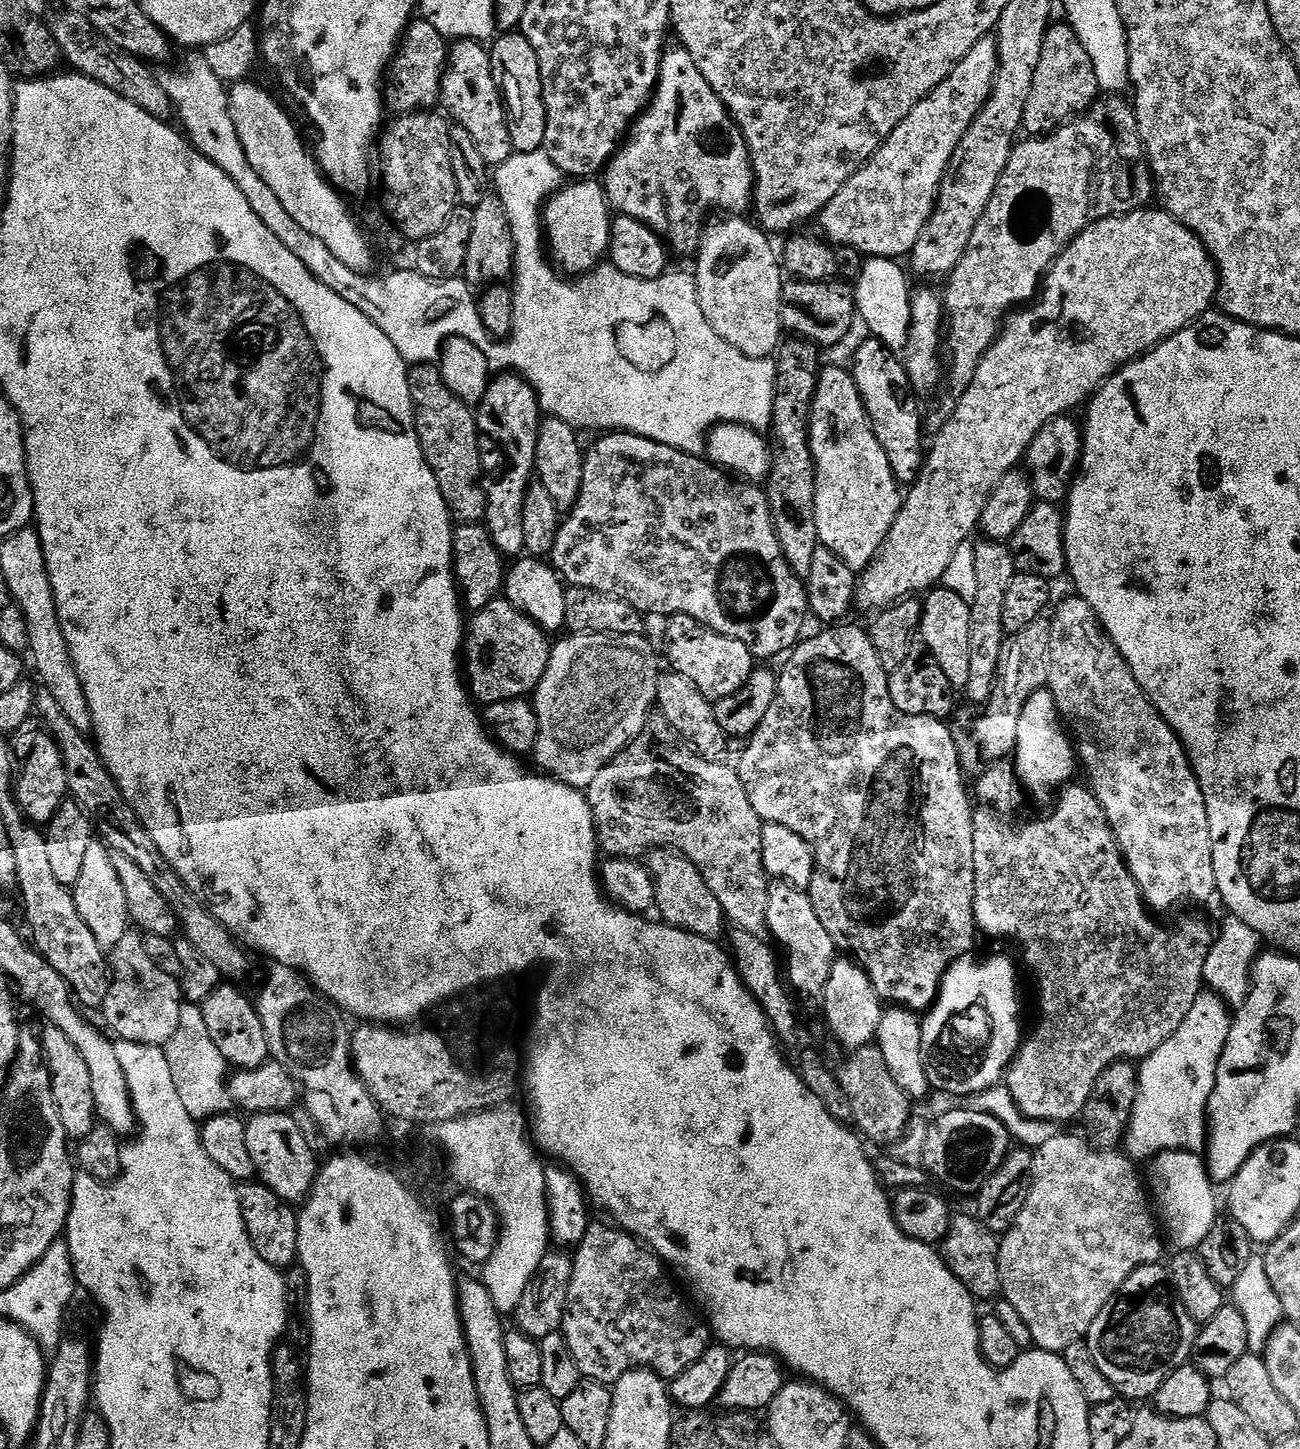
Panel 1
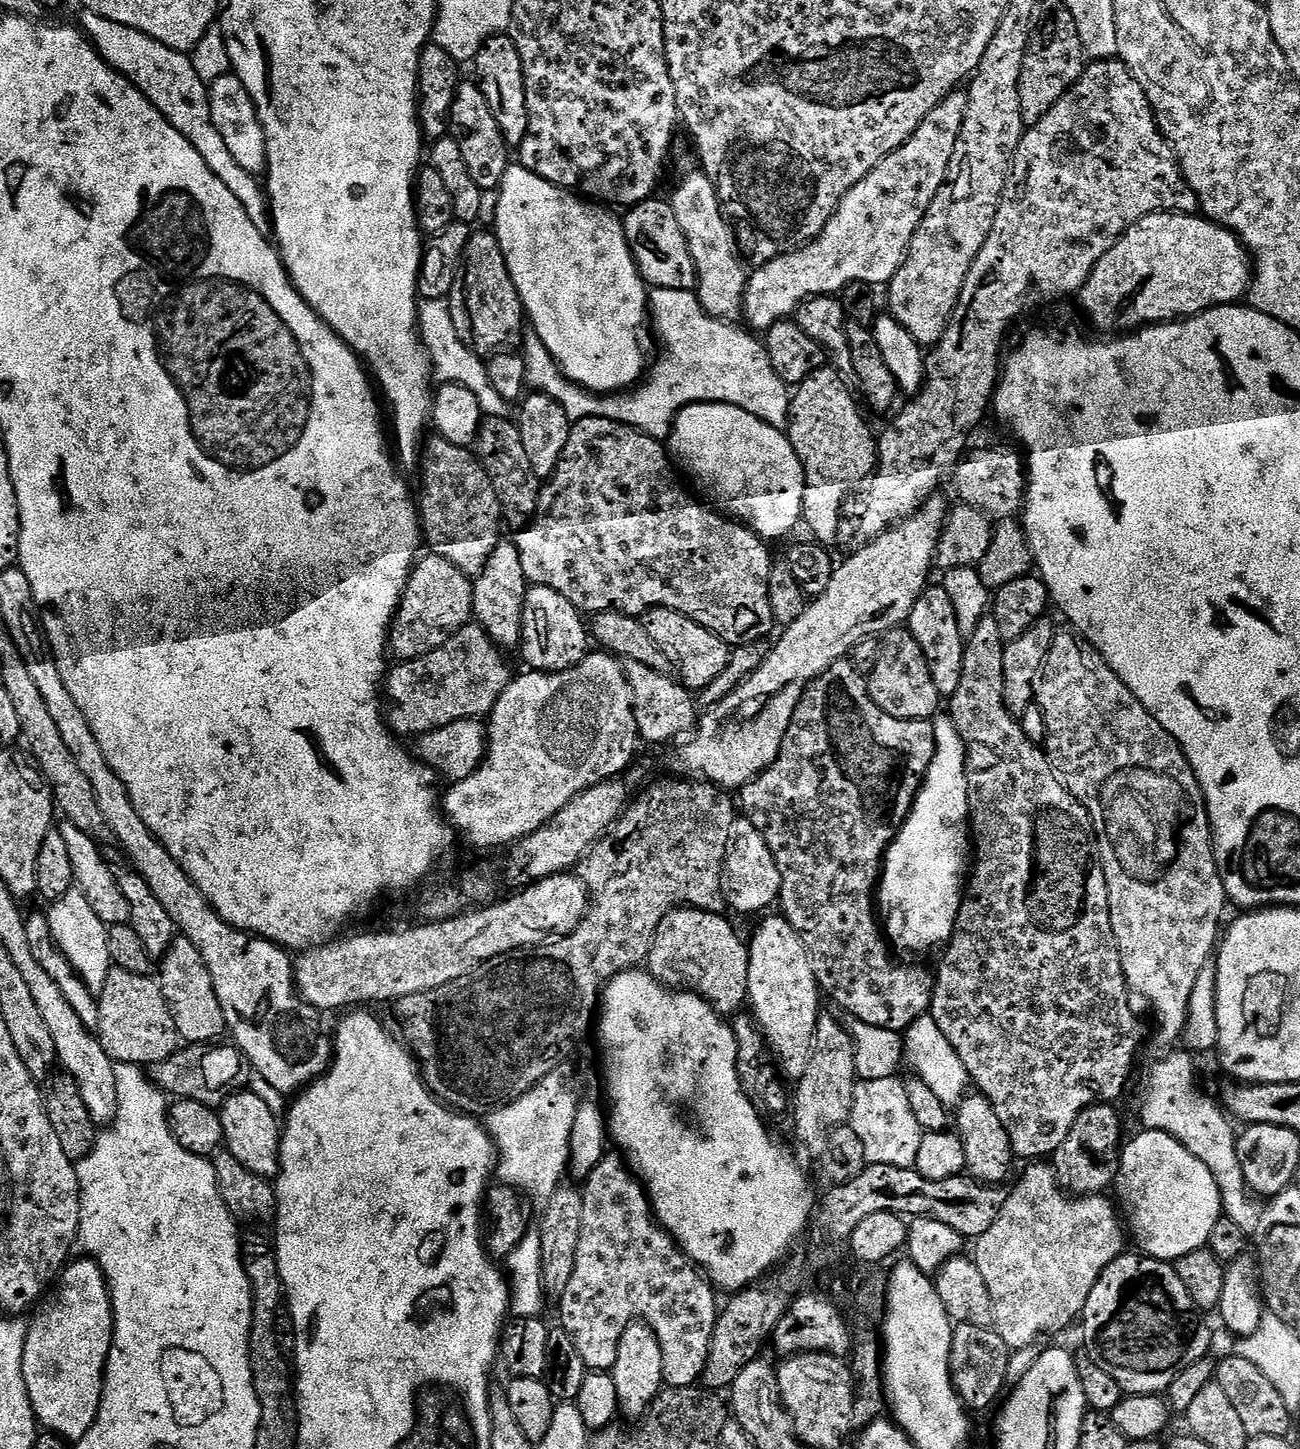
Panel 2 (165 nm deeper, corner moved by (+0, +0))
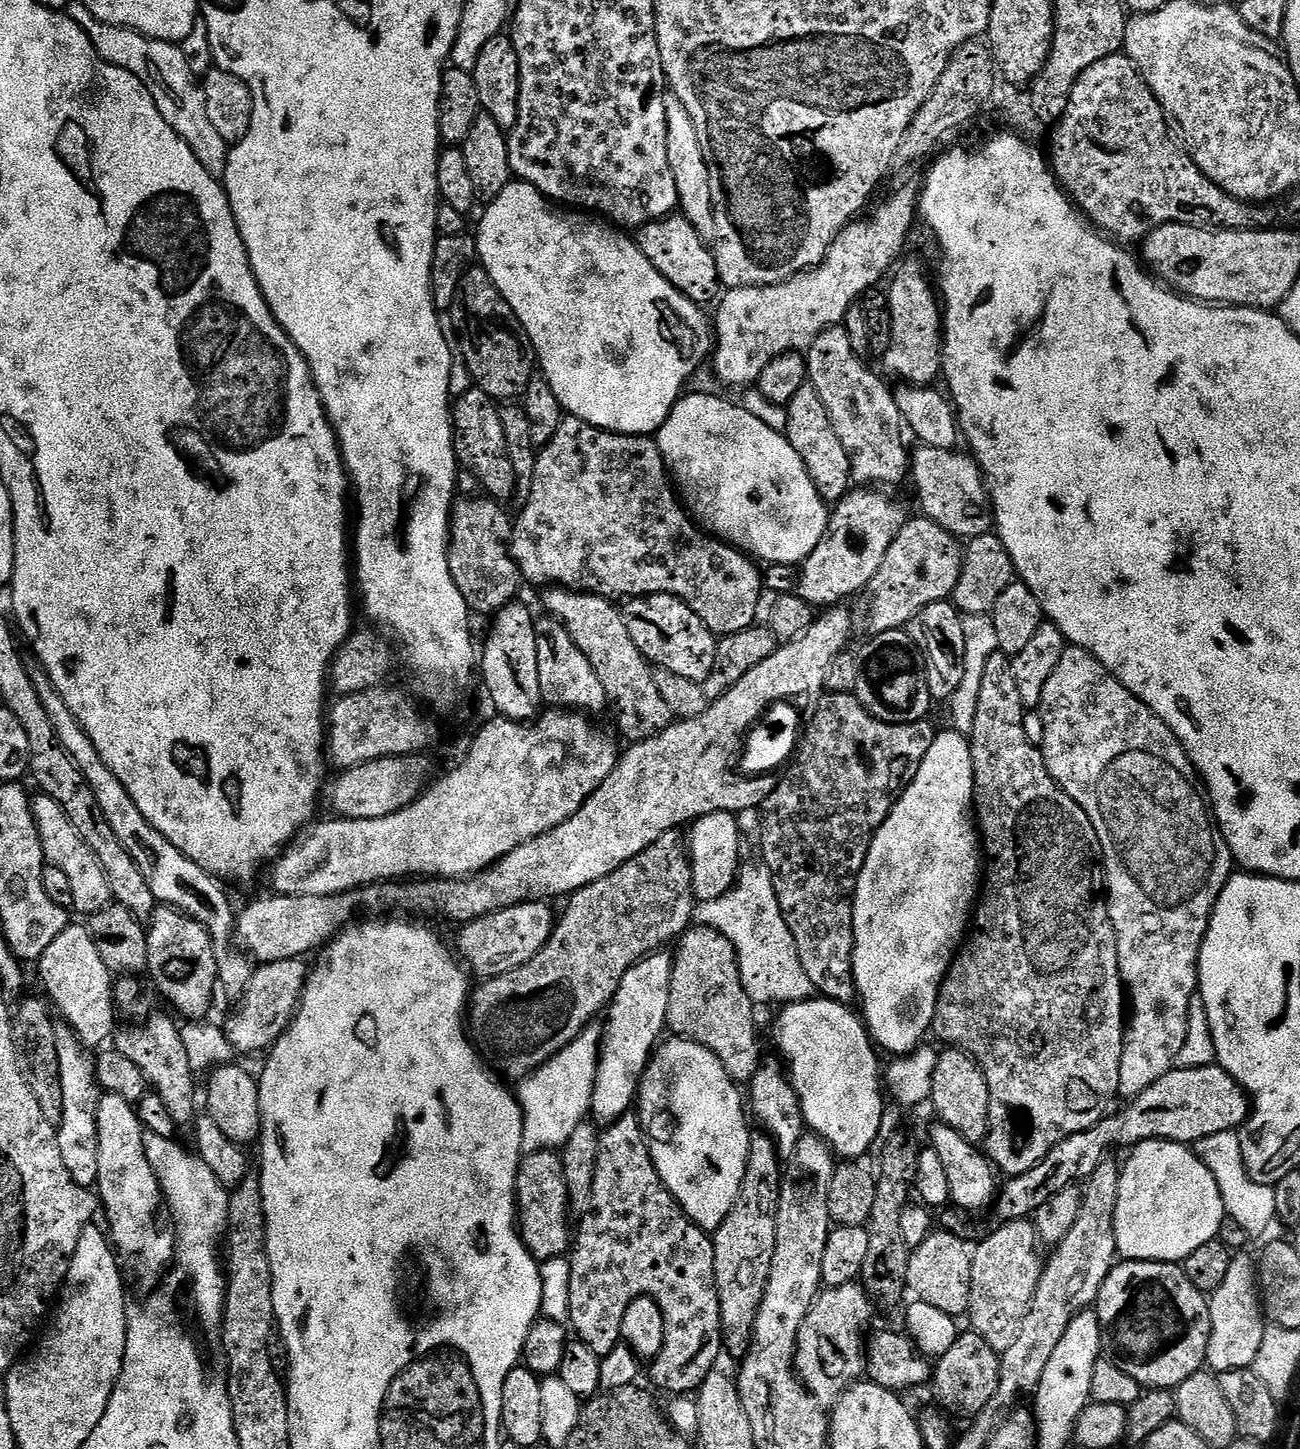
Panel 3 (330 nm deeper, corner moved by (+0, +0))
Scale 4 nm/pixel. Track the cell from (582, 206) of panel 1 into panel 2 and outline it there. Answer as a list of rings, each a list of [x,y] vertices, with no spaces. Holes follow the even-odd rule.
[[[518,162],[509,163],[506,174],[502,178],[500,187],[498,189],[498,195],[496,197],[496,210],[494,213],[494,219],[496,219],[496,228],[494,227],[494,235],[498,238],[498,244],[502,246],[502,254],[506,258],[506,266],[510,270],[510,278],[514,282],[514,286],[518,290],[520,295],[520,301],[524,307],[524,314],[527,323],[530,325],[531,331],[541,340],[546,346],[546,350],[552,357],[556,360],[556,365],[560,367],[561,372],[563,372],[565,378],[571,380],[573,384],[577,384],[579,388],[587,388],[588,391],[597,394],[620,394],[625,390],[631,389],[633,386],[639,385],[641,381],[645,379],[646,373],[650,368],[650,356],[648,360],[648,336],[650,340],[650,328],[646,321],[650,316],[650,292],[646,287],[644,280],[640,277],[640,272],[636,269],[636,263],[632,257],[632,251],[630,246],[626,242],[626,234],[624,233],[624,221],[619,215],[615,216],[615,211],[609,210],[607,207],[601,206],[599,203],[593,202],[575,192],[569,192],[567,188],[559,188],[557,184],[551,184],[546,182],[546,178],[542,178],[538,174],[534,174],[530,170],[523,168]]]

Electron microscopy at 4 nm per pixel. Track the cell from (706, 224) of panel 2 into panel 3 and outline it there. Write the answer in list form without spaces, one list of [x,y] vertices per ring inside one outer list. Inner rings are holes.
[[[671,92],[664,97],[666,106],[666,158],[670,158],[670,170],[674,174],[674,186],[678,190],[680,199],[678,208],[685,218],[698,230],[700,235],[708,238],[711,237],[714,230],[714,206],[710,198],[710,170],[706,166],[706,158],[702,154],[702,142],[698,142],[698,130],[694,130],[694,121],[690,119],[690,113],[686,111],[681,100]]]

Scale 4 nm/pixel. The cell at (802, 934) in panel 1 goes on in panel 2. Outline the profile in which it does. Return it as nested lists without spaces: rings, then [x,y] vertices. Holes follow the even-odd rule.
[[[783,914],[767,915],[760,929],[750,936],[748,957],[750,978],[747,1003],[756,1014],[755,1023],[767,1041],[770,1052],[776,1055],[780,1068],[792,1079],[799,1082],[810,1067],[810,1058],[816,1041],[818,1022],[822,1015],[820,1000],[822,989],[816,980],[812,965],[812,954],[803,936]]]

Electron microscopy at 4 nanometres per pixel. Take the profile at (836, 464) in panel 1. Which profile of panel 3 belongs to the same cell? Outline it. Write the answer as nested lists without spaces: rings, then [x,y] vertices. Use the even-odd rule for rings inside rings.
[[[805,382],[802,390],[798,390],[798,394],[794,394],[794,398],[786,405],[786,411],[788,413],[786,433],[788,441],[790,446],[794,446],[794,450],[798,450],[798,458],[802,458],[820,497],[825,502],[835,502],[847,496],[854,484],[850,458],[842,442],[838,442],[838,434],[834,434],[834,426],[814,386]]]

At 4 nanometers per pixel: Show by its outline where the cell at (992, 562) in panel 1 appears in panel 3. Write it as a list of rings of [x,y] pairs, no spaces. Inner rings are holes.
[[[1001,651],[990,654],[990,659],[986,661],[986,670],[982,673],[982,690],[978,693],[978,714],[974,714],[974,730],[970,733],[970,743],[972,745],[972,769],[974,770],[974,782],[972,783],[974,789],[974,816],[978,821],[978,836],[982,841],[983,855],[986,857],[986,875],[983,877],[982,891],[979,893],[978,903],[974,909],[974,927],[971,929],[970,935],[967,937],[966,943],[961,947],[956,959],[952,961],[952,967],[949,968],[947,976],[944,977],[940,985],[940,997],[936,1003],[936,1013],[932,1019],[932,1032],[934,1033],[934,1036],[937,1036],[940,1040],[945,1040],[945,1045],[953,1048],[961,1048],[961,1050],[968,1053],[969,1056],[973,1056],[984,1072],[984,1077],[986,1078],[988,1089],[990,1090],[990,1098],[992,1099],[990,1114],[988,1115],[986,1152],[991,1163],[995,1165],[1001,1173],[1004,1171],[1005,1173],[1003,1175],[1008,1178],[1026,1174],[1026,1170],[1038,1166],[1038,1162],[1042,1162],[1050,1154],[1050,1150],[1054,1150],[1054,1146],[1058,1146],[1058,1142],[1062,1142],[1068,1136],[1084,1132],[1087,1128],[1094,1126],[1113,1111],[1112,1103],[1114,1103],[1115,1100],[1118,1100],[1118,1097],[1120,1096],[1120,1063],[1122,1062],[1124,1034],[1126,1031],[1126,993],[1124,991],[1124,982],[1120,979],[1116,931],[1110,922],[1110,914],[1106,907],[1106,896],[1102,891],[1102,885],[1104,884],[1104,869],[1102,867],[1102,857],[1100,855],[1100,839],[1094,830],[1094,826],[1090,822],[1090,818],[1086,814],[1086,810],[1082,810],[1082,806],[1078,806],[1074,802],[1074,798],[1070,798],[1066,795],[1054,782],[1052,775],[1048,773],[1048,767],[1044,761],[1043,751],[1041,751],[1037,745],[1032,744],[1029,738],[1026,738],[1026,729],[1023,725],[1025,713],[1026,709],[1021,696],[1018,694],[1018,685],[1014,678],[1012,657],[1007,656],[1005,652]]]

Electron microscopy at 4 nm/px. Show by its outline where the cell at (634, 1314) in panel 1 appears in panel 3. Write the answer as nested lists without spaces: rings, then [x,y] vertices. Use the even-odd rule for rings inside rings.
[[[629,1114],[607,1125],[599,1133],[600,1149],[598,1150],[597,1169],[594,1171],[593,1198],[590,1202],[590,1210],[579,1221],[578,1231],[574,1236],[574,1247],[570,1252],[572,1261],[572,1274],[570,1278],[570,1328],[575,1339],[584,1343],[599,1358],[610,1354],[614,1346],[621,1343],[620,1327],[626,1315],[627,1307],[630,1306],[639,1296],[648,1296],[656,1300],[661,1312],[665,1318],[665,1342],[661,1352],[655,1357],[656,1365],[656,1384],[668,1394],[692,1394],[704,1385],[704,1380],[717,1367],[716,1359],[722,1356],[722,1333],[720,1331],[720,1299],[718,1298],[718,1286],[716,1285],[716,1275],[714,1274],[714,1246],[712,1245],[712,1236],[705,1229],[700,1228],[692,1221],[682,1210],[682,1206],[670,1194],[670,1190],[662,1182],[658,1170],[654,1166],[652,1151],[648,1145],[648,1138],[644,1134],[644,1124],[639,1115]]]

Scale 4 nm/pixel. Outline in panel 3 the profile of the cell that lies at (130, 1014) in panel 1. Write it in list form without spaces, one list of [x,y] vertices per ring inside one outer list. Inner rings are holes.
[[[152,1016],[145,1024],[136,1024],[124,1033],[115,1037],[115,1051],[126,1054],[138,1070],[147,1077],[156,1095],[165,1104],[176,1126],[195,1125],[198,1109],[196,1109],[196,1080],[190,1068],[189,1055],[182,1044],[182,1034],[178,1024],[168,1016]]]

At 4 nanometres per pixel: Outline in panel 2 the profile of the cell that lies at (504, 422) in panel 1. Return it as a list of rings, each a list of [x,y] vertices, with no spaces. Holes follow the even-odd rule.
[[[501,539],[500,544],[485,564],[475,581],[473,608],[474,620],[487,632],[489,638],[501,649],[509,650],[521,643],[524,635],[524,603],[529,582],[522,568],[522,558],[511,539]]]

